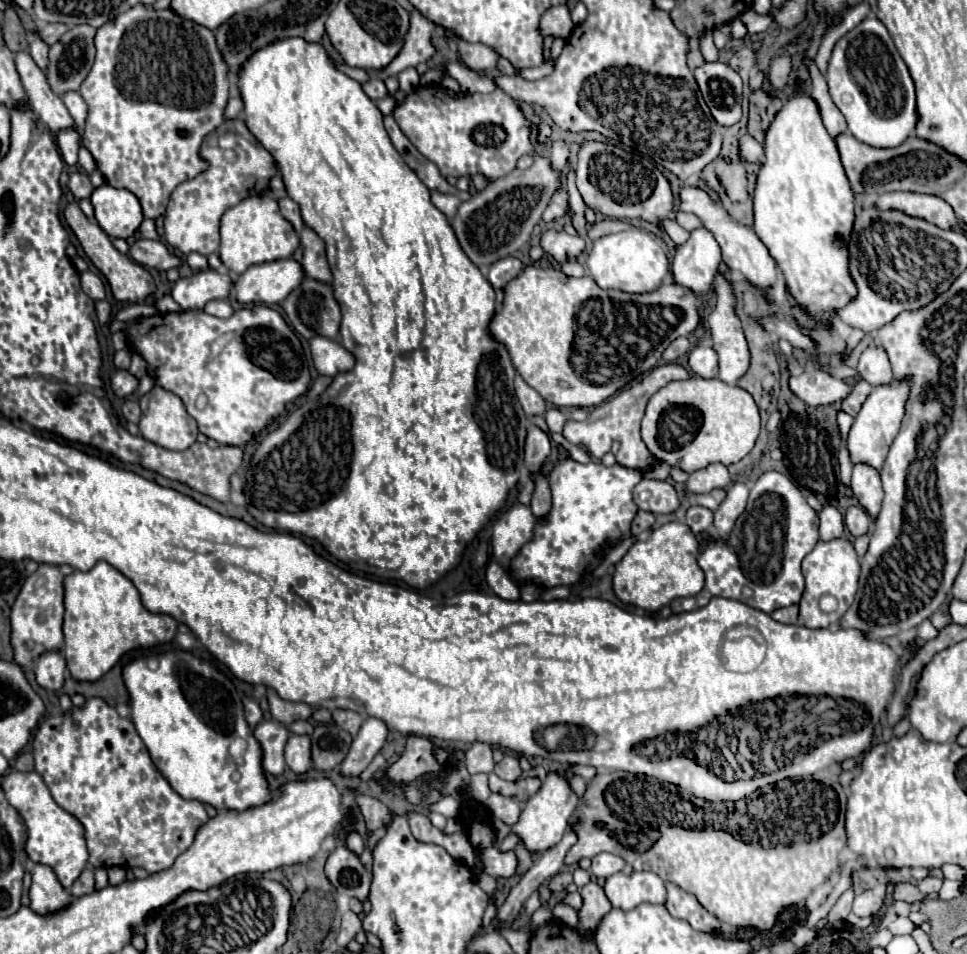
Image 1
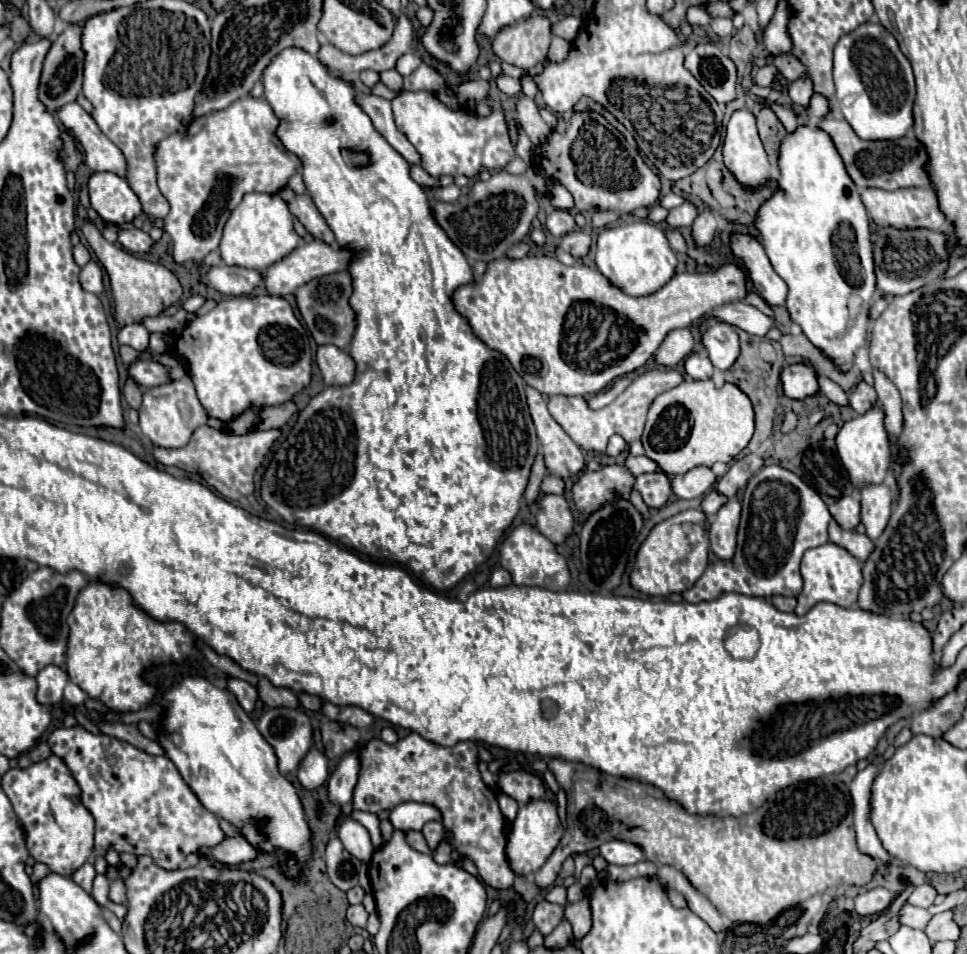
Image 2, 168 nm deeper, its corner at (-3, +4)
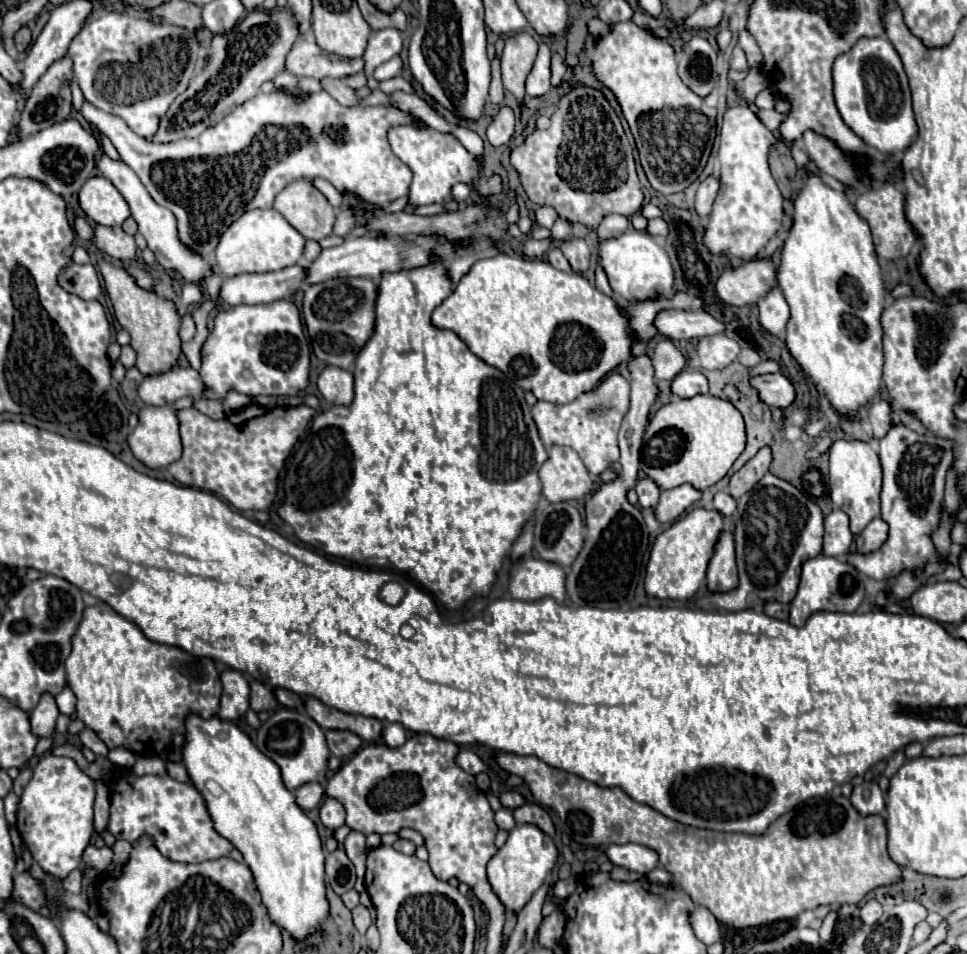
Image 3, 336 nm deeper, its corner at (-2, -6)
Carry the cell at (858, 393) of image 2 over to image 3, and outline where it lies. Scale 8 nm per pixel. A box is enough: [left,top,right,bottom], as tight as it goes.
[867,400,893,438]

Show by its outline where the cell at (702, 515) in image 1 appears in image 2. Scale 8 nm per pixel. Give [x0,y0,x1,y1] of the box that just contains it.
[702,490,726,518]

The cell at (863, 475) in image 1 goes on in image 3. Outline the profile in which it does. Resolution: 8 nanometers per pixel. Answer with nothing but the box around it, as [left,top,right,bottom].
[855,518,889,554]

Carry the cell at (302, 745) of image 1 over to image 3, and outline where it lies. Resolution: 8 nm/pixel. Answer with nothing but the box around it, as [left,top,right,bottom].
[295,782,323,810]

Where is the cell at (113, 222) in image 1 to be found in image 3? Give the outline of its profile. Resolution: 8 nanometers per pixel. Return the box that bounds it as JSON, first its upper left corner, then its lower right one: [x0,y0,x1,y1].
[79,176,131,226]

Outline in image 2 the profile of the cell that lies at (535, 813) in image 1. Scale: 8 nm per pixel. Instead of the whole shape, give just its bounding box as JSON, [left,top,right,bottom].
[506,800,564,874]

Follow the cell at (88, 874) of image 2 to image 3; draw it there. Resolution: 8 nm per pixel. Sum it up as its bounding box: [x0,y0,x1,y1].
[61,870,81,894]

